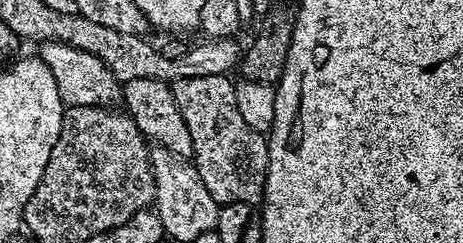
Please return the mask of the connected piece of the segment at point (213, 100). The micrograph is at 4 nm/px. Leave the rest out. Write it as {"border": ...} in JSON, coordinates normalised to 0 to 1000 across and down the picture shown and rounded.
{"border":[[[479,305],[477,313],[417,313],[376,342],[382,444],[391,444],[391,477],[400,477],[400,514],[408,523],[417,576],[419,679],[430,687],[434,741],[443,741],[443,774],[451,774],[451,807],[484,848],[514,831],[557,835],[568,811],[568,761],[577,737],[577,568],[538,527],[529,494],[521,494],[521,461],[512,444],[510,342]]]}

